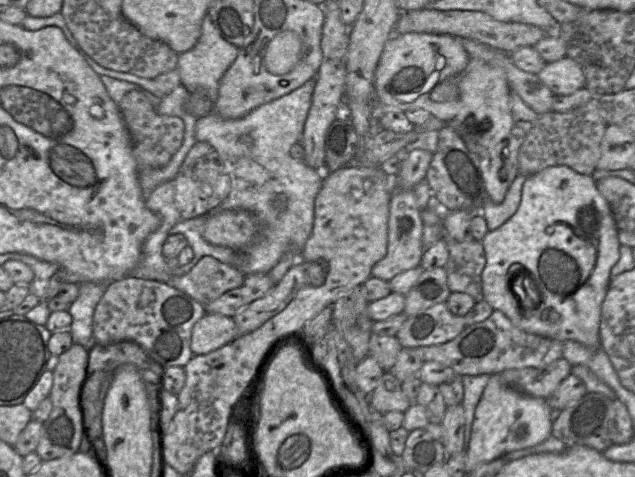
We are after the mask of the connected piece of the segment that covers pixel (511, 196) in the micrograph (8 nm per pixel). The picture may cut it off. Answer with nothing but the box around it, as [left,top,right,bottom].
[481,174,527,231]

